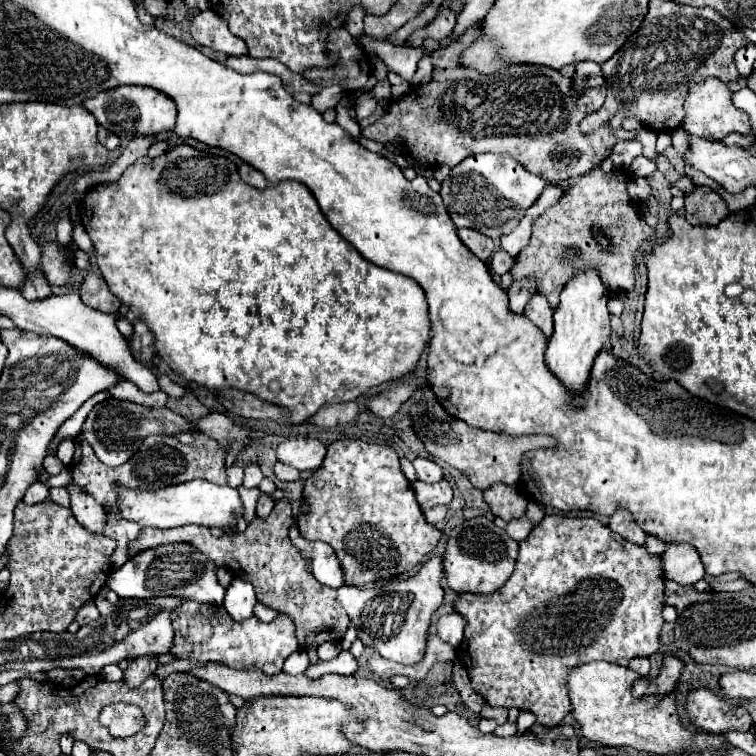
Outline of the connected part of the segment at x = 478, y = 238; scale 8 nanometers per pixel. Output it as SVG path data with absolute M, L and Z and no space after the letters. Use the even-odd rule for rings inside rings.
M458 228L458 236L460 236L460 240L464 242L464 246L466 246L474 256L478 256L480 260L486 262L486 260L492 256L492 252L494 252L494 242L492 242L492 238L484 236L484 234L476 232L476 230L468 230L468 228Z

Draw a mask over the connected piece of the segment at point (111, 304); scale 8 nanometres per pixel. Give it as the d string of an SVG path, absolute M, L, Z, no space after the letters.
M88 272L84 276L84 282L80 286L80 298L84 304L100 312L118 312L120 308L120 300L108 290L106 282L96 272Z

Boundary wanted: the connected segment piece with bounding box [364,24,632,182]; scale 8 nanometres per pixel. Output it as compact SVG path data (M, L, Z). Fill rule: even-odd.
M476 24L448 48L438 48L432 54L432 80L392 100L386 112L364 130L364 136L382 144L398 144L412 160L426 160L432 168L442 164L454 168L478 152L510 154L528 172L548 182L582 176L600 166L616 142L632 140L632 134L622 128L614 136L608 124L592 136L578 132L580 120L604 104L604 86L586 90L580 100L570 100L570 80L548 66L512 64L494 74L478 74L474 68L462 66L462 52L478 36L482 30Z

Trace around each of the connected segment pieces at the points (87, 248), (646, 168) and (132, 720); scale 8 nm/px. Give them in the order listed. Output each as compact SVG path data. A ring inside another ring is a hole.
M76 224L76 226L74 226L72 242L74 242L80 250L84 250L86 254L92 254L92 252L94 252L94 244L92 244L92 240L90 240L90 236L86 234L86 230L84 230L82 224Z
M636 156L636 160L630 164L630 172L634 174L634 176L650 176L650 174L654 174L654 164L648 160L648 158L644 158L644 156Z
M108 704L100 712L100 724L110 730L112 736L132 736L132 731L140 731L145 725L143 713L139 707L127 704Z

